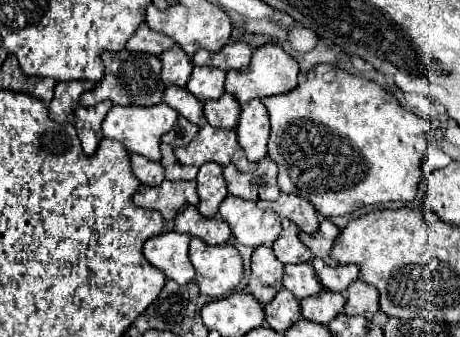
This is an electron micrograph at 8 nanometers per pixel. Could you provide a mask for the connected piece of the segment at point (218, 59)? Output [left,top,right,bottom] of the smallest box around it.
[192,41,252,71]

